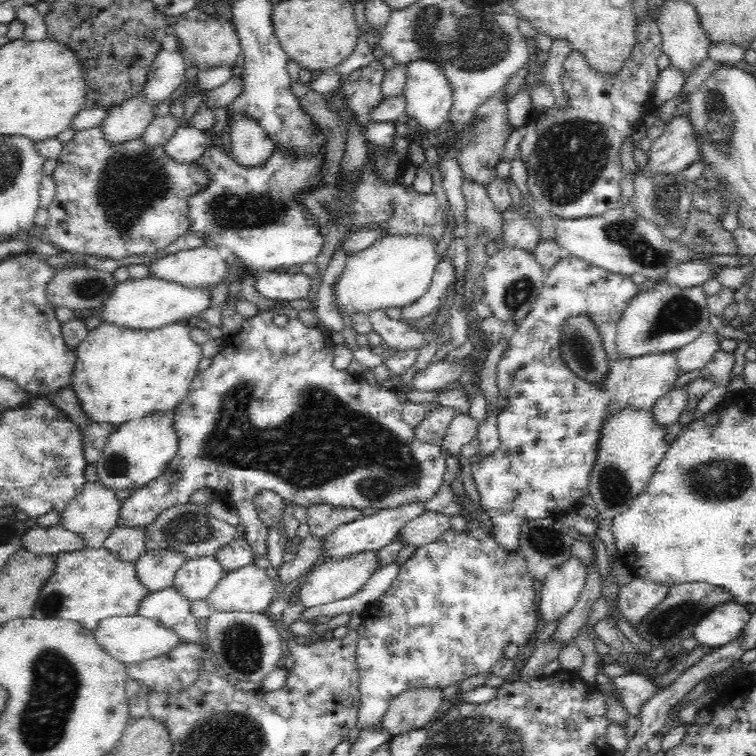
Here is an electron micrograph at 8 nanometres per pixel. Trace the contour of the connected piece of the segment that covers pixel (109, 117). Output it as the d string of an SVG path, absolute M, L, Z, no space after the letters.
M136 95L107 109L106 116L99 126L102 127L106 139L112 143L141 138L144 129L154 118L154 107L154 103L146 95Z

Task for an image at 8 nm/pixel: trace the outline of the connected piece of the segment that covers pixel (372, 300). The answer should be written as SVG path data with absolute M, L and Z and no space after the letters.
M427 233L387 235L350 255L334 288L337 309L352 315L412 305L430 287L438 265L432 239Z

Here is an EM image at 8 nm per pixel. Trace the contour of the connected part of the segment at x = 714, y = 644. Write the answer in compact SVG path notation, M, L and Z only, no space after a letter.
M732 600L715 606L706 613L695 626L693 636L699 644L710 648L720 648L738 639L743 632L744 625L751 617L745 605Z

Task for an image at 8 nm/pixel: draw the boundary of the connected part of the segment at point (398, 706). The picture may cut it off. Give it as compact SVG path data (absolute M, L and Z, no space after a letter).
M412 688L402 691L390 701L381 719L381 726L390 737L426 728L437 717L446 701L442 688Z

